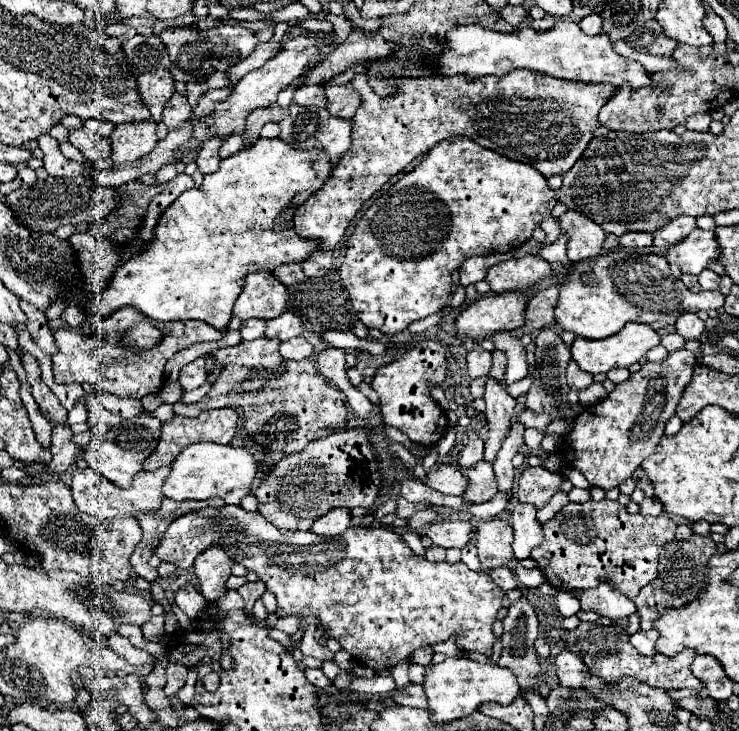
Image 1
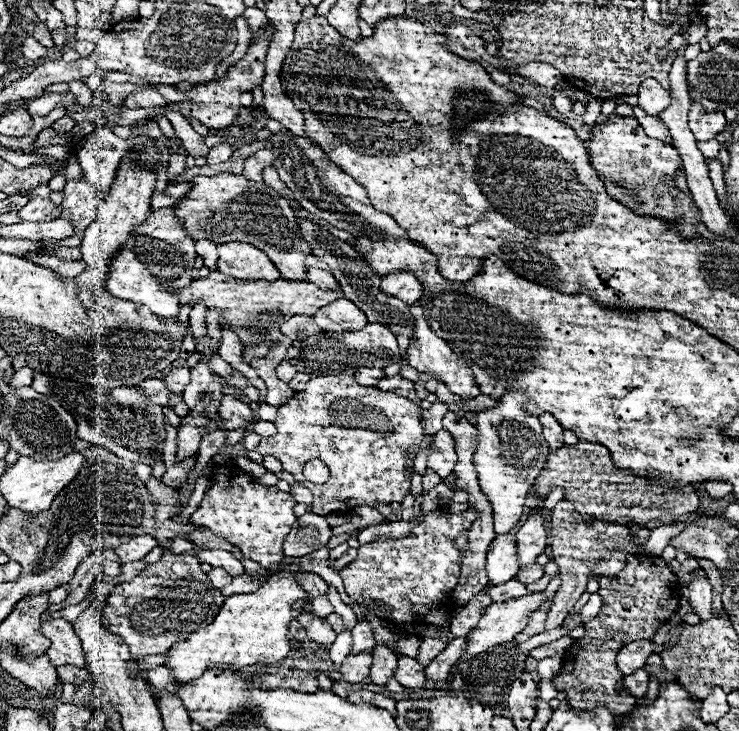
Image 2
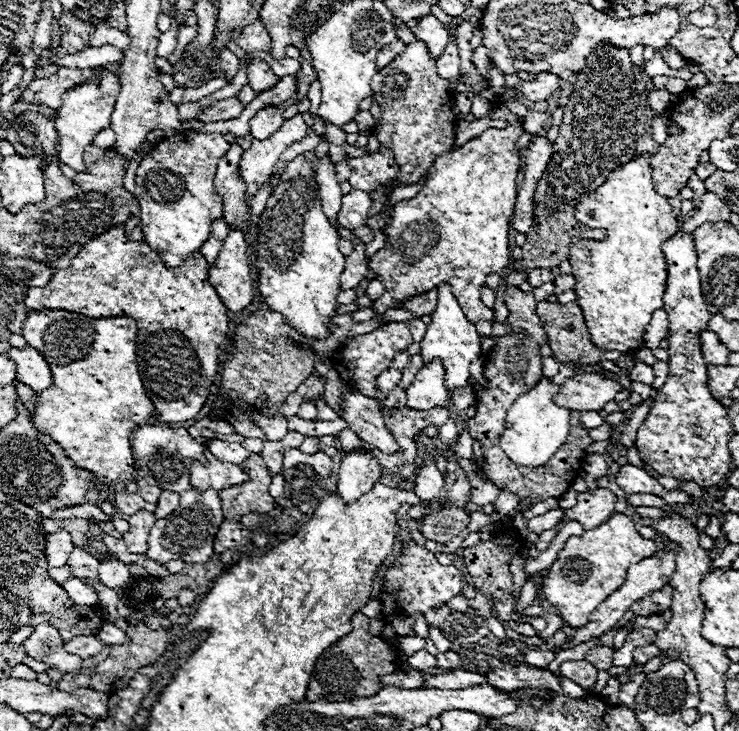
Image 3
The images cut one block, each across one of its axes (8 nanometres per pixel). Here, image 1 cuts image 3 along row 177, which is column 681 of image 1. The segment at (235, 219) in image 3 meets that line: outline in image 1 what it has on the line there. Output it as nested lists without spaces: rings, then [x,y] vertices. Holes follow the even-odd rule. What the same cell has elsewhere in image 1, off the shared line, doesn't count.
[[[676,216],[670,224],[658,228],[654,232],[654,246],[666,250],[670,244],[684,240],[696,228],[696,218],[692,216]]]

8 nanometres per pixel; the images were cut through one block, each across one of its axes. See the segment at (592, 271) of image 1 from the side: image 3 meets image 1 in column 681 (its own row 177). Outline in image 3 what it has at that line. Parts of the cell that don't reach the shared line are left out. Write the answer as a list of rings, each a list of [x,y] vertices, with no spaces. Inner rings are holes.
[[[306,152],[296,156],[288,166],[284,168],[284,174],[274,188],[274,194],[270,194],[266,208],[258,220],[258,290],[268,304],[270,310],[282,312],[282,316],[296,328],[298,332],[304,332],[306,336],[320,338],[328,332],[328,318],[334,314],[334,308],[338,306],[336,296],[340,294],[340,274],[344,270],[344,256],[338,250],[340,236],[336,230],[328,224],[328,218],[322,212],[322,204],[318,198],[318,184],[314,178],[316,170],[316,154]]]

